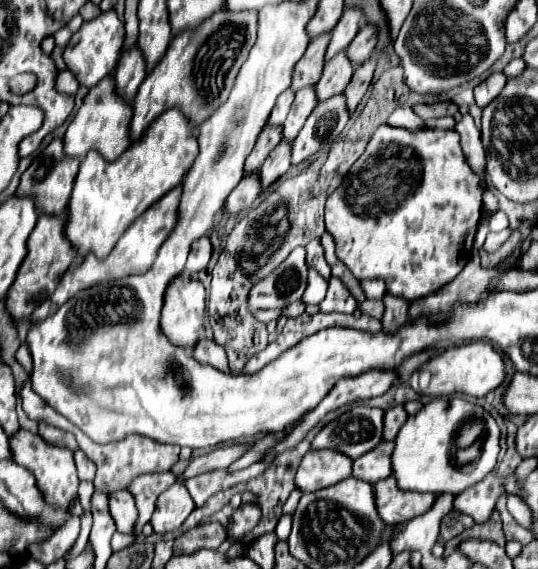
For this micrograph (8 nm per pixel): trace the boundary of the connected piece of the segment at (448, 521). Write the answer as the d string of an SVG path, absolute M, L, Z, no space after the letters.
M451 510L443 520L441 520L441 540L447 542L453 536L461 534L465 528L471 528L475 524L473 518L469 518L467 514L461 514L457 510Z

